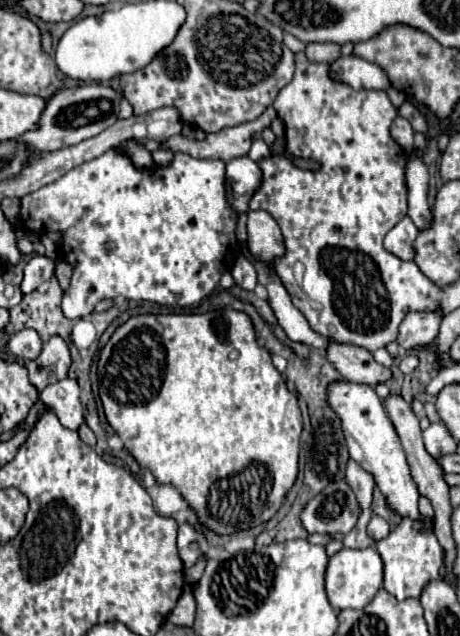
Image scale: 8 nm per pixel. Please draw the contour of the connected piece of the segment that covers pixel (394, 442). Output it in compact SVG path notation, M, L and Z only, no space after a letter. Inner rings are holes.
M341 379L327 385L327 403L341 419L341 429L351 459L355 459L365 471L369 471L375 477L375 483L387 497L389 507L397 511L401 517L417 519L417 527L421 527L423 521L431 523L431 519L423 517L417 509L417 499L419 499L417 487L409 475L407 459L403 455L403 449L399 447L399 437L395 435L395 427L391 427L391 421L387 419L387 413L383 411L383 403L377 397L375 389L371 385L359 385Z

